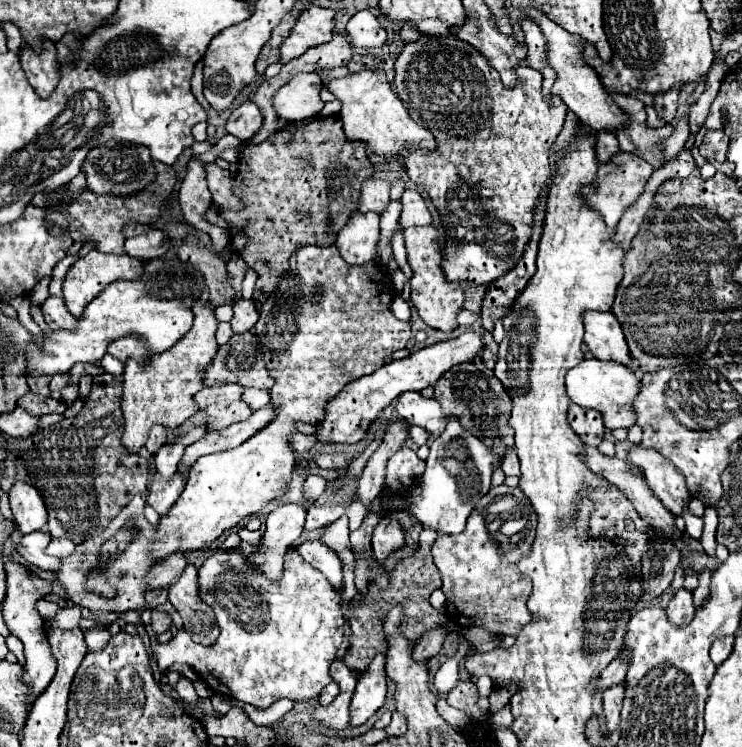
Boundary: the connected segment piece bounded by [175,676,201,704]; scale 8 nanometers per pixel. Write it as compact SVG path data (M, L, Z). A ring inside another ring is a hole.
M181 676L181 680L179 680L179 684L175 686L175 690L177 690L177 694L179 694L179 698L183 700L183 702L189 702L189 704L199 704L199 696L197 696L197 692L195 692L195 688L193 688L193 684L187 680L187 678L183 678Z

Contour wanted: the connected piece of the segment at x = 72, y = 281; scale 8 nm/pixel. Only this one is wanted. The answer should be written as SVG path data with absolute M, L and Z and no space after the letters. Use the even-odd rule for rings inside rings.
M91 250L87 256L79 258L67 272L65 276L65 282L63 282L63 298L65 298L65 304L69 308L69 312L73 316L81 316L81 310L111 282L115 280L123 280L123 278L129 278L129 280L137 280L141 278L145 270L145 264L141 258L133 258L133 256L127 256L127 254L105 254L105 252L99 252L99 250Z

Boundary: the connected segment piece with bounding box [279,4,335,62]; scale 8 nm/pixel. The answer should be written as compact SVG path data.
M309 4L305 10L301 10L289 36L279 46L279 60L289 62L301 56L305 50L329 42L335 28L333 16L333 10L315 4Z

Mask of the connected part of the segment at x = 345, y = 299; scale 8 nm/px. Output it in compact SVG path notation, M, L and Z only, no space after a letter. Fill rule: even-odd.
M335 244L297 246L291 256L293 258L289 258L289 272L279 278L279 286L261 304L259 320L251 330L261 342L265 368L275 380L273 388L269 390L269 404L273 406L275 418L237 448L211 454L209 458L199 458L193 464L183 494L175 502L171 514L163 516L157 524L157 544L153 546L155 560L163 560L177 550L189 552L207 548L209 542L223 534L223 530L237 526L243 518L261 512L267 502L279 498L291 482L295 470L297 452L293 450L289 438L297 432L297 424L321 424L325 420L327 404L331 398L335 398L349 382L379 370L385 364L385 358L395 350L403 350L407 346L407 340L411 338L411 324L399 322L391 312L391 302L395 298L391 274L375 260L353 268L341 258ZM315 292L321 294L319 300L315 300Z

